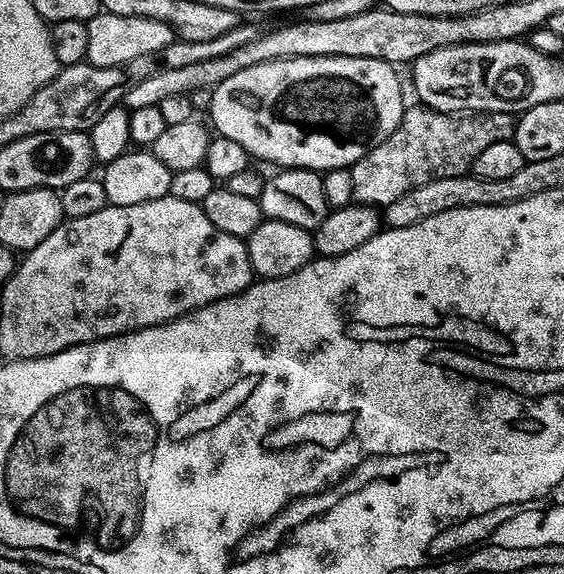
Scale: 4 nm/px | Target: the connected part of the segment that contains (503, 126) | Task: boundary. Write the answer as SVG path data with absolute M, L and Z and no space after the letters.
M422 103L407 106L398 127L378 147L350 167L352 201L387 207L406 191L439 177L459 177L472 168L474 159L490 143L511 141L516 135L517 118L512 113L472 111L467 115L440 112Z

